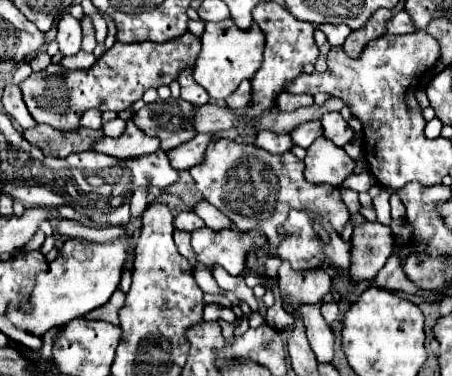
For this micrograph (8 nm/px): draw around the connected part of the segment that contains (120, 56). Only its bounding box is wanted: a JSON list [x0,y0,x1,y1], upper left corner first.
[19,32,199,130]

